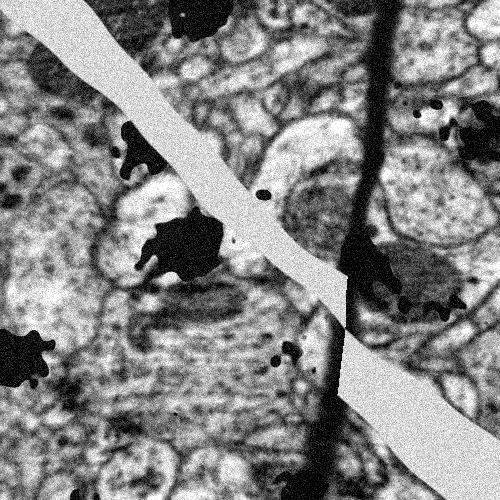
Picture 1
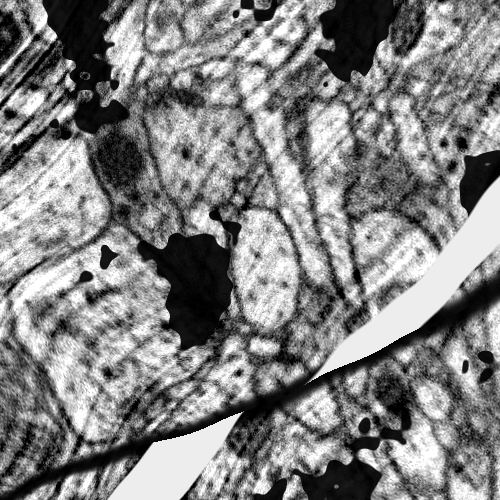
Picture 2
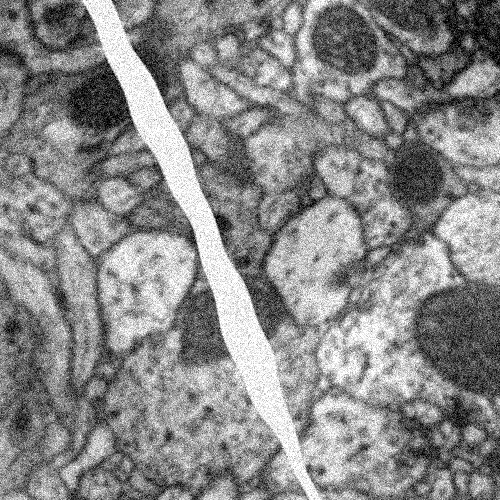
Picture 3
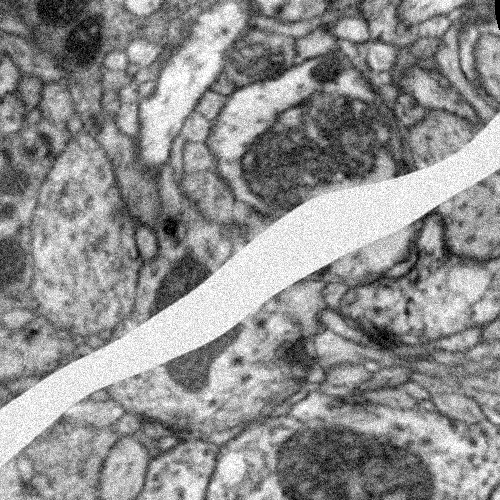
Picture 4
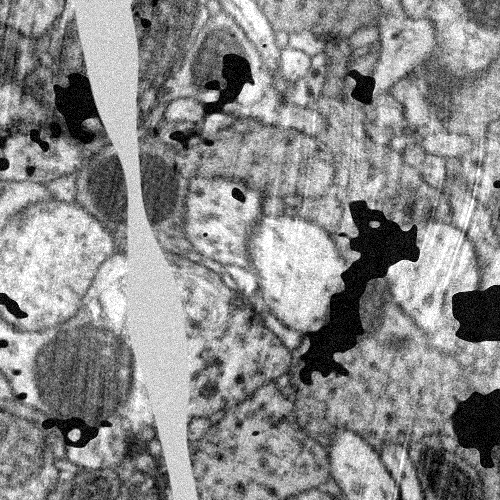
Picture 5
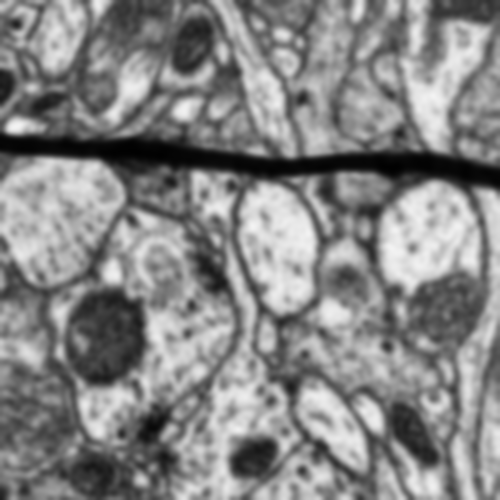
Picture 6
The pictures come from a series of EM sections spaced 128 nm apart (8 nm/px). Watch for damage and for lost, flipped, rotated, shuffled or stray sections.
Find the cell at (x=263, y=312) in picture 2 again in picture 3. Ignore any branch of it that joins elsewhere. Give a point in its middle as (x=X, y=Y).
(x=322, y=260)

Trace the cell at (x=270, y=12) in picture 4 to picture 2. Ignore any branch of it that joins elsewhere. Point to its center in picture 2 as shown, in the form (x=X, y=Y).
(x=161, y=30)

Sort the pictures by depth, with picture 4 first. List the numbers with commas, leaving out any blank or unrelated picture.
4, 1, 3, 5, 6, 2

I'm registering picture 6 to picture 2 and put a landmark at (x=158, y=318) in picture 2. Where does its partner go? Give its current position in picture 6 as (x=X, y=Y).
(x=176, y=300)

